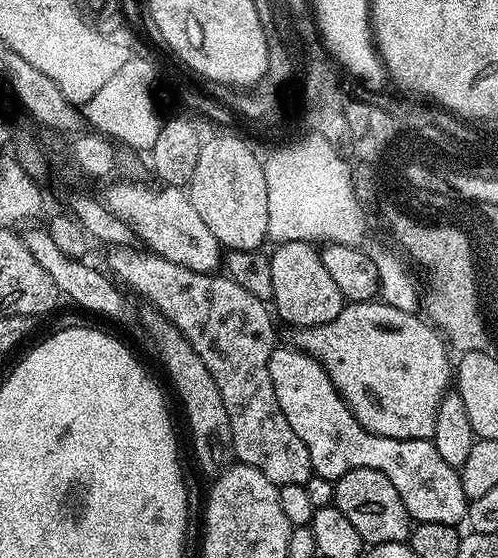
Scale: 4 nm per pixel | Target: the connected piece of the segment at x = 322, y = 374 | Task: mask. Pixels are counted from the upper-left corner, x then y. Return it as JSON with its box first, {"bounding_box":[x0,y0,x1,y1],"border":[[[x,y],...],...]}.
{"bounding_box":[268,346,470,525],"border":[[[277,346],[270,354],[268,369],[270,370],[270,382],[274,382],[274,394],[278,398],[278,406],[282,406],[282,414],[286,414],[286,422],[290,422],[294,434],[298,434],[298,438],[302,438],[302,443],[306,445],[306,450],[310,450],[310,462],[315,475],[334,482],[339,476],[350,470],[359,468],[378,470],[386,474],[386,478],[390,478],[394,490],[398,490],[402,502],[406,502],[406,510],[412,516],[413,521],[422,524],[442,522],[443,524],[459,525],[467,517],[470,502],[462,490],[459,471],[452,468],[450,462],[442,459],[442,454],[438,454],[431,440],[386,438],[366,430],[348,409],[344,397],[328,377],[328,371],[313,356],[306,355],[298,348]]]}

